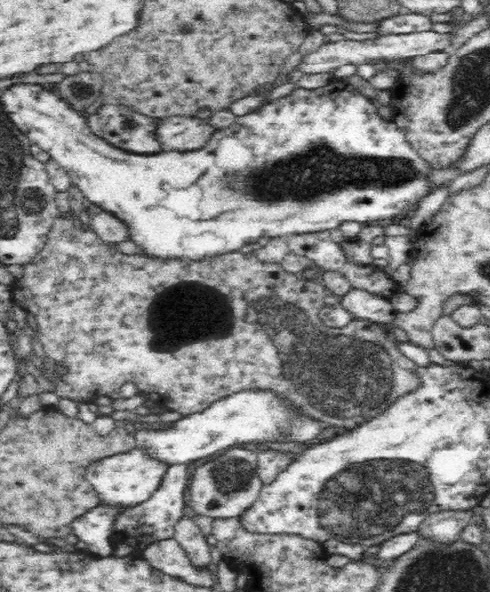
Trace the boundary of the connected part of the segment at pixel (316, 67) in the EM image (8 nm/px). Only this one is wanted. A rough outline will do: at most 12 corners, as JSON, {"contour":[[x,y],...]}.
{"contour":[[433,30],[324,43],[298,58],[314,74],[447,51]]}

